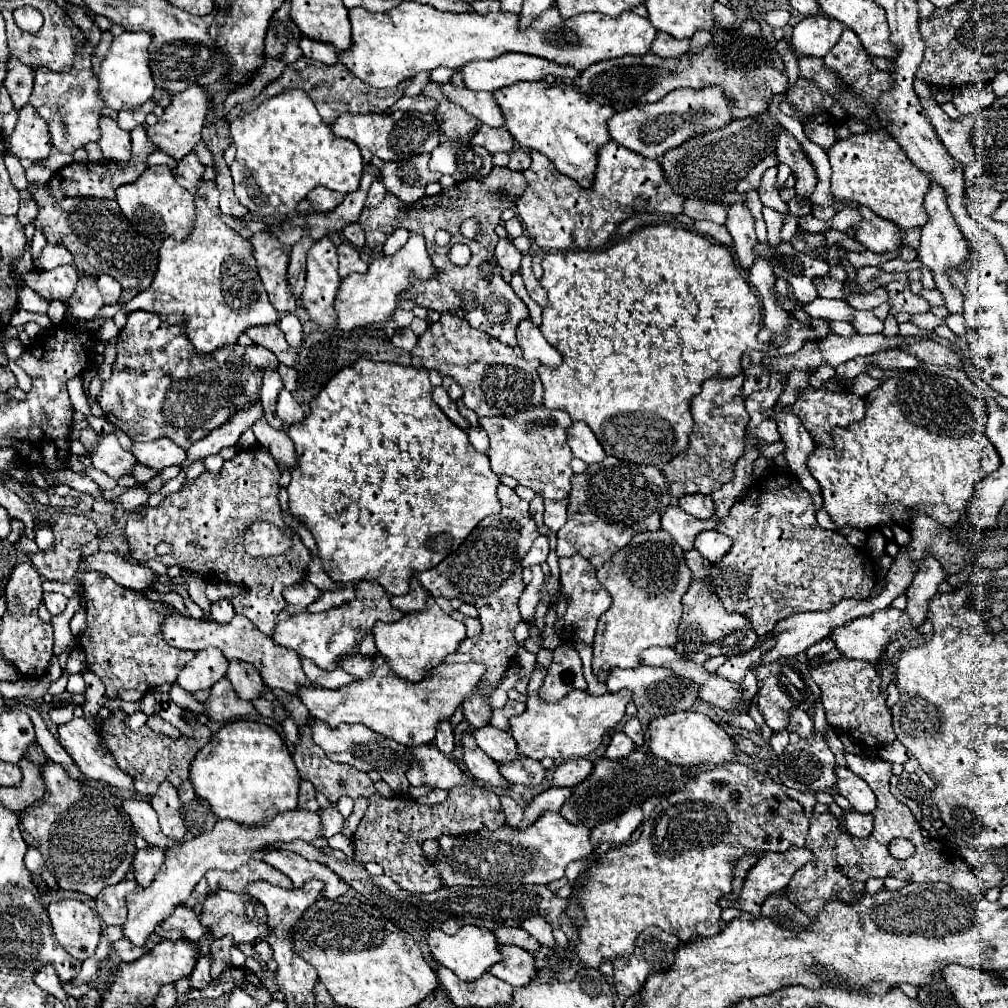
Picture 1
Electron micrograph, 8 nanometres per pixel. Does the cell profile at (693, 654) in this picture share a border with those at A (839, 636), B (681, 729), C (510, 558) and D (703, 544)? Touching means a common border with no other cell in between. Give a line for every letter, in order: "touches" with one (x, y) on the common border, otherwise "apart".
A: apart
B: apart
C: apart
D: touches (702, 555)

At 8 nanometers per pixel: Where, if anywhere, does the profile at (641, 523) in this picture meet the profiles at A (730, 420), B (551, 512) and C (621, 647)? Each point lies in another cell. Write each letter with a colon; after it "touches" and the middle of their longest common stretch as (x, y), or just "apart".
A: touches (664, 475)
B: touches (566, 516)
C: touches (627, 544)

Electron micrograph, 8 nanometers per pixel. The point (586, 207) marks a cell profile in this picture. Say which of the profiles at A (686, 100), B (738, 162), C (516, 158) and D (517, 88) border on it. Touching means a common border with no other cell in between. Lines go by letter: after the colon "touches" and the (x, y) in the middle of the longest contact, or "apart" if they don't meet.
A: touches (634, 151)
B: touches (667, 182)
C: touches (530, 163)
D: touches (568, 175)

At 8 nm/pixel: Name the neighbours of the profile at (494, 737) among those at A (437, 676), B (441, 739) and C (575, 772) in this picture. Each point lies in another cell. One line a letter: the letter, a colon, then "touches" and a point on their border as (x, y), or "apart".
A: apart
B: apart
C: apart

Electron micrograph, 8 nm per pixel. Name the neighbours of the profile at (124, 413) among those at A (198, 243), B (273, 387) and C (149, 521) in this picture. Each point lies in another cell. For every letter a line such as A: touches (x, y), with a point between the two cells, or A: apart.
A: touches (182, 331)
B: touches (262, 380)
C: apart

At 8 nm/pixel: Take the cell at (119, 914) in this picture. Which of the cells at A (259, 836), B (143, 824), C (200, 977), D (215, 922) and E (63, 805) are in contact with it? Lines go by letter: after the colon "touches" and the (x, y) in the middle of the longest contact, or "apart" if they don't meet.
A: touches (127, 906)
B: apart
C: apart
D: apart
E: touches (110, 885)

